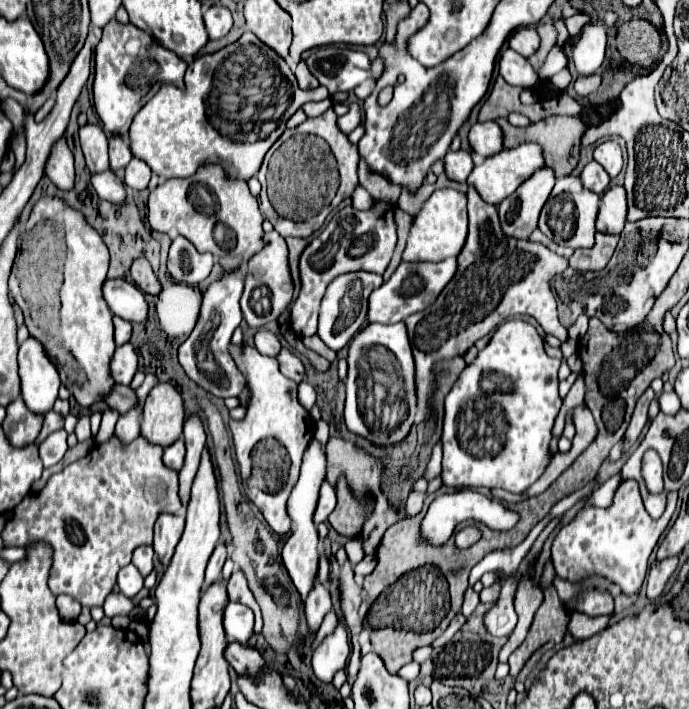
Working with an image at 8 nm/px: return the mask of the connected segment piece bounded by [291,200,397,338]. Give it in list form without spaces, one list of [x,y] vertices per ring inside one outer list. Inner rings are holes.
[[[377,200],[369,210],[353,210],[351,206],[345,206],[339,210],[327,228],[315,236],[307,248],[303,250],[299,258],[299,278],[301,278],[301,290],[297,300],[291,304],[291,328],[297,336],[313,336],[317,332],[317,314],[319,304],[325,294],[327,284],[345,272],[353,270],[365,270],[383,274],[397,242],[397,226],[393,218],[393,206],[385,200]]]

